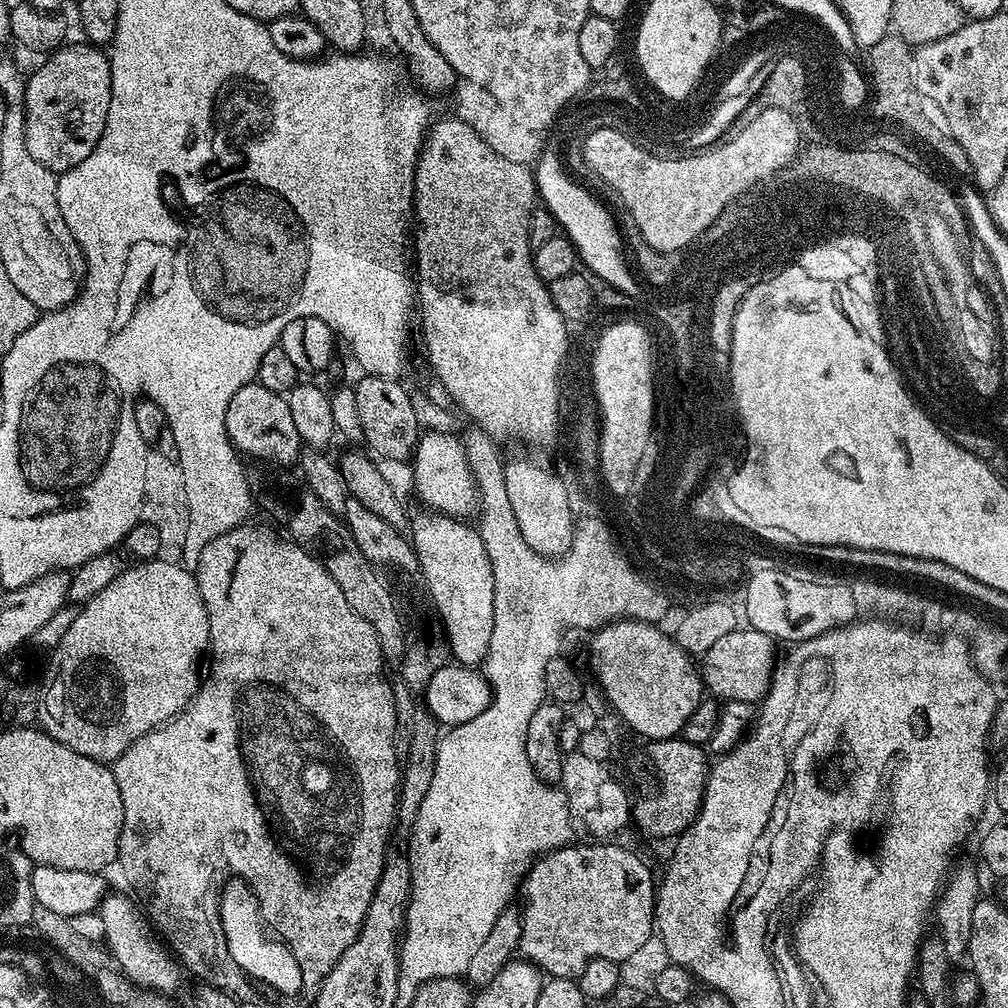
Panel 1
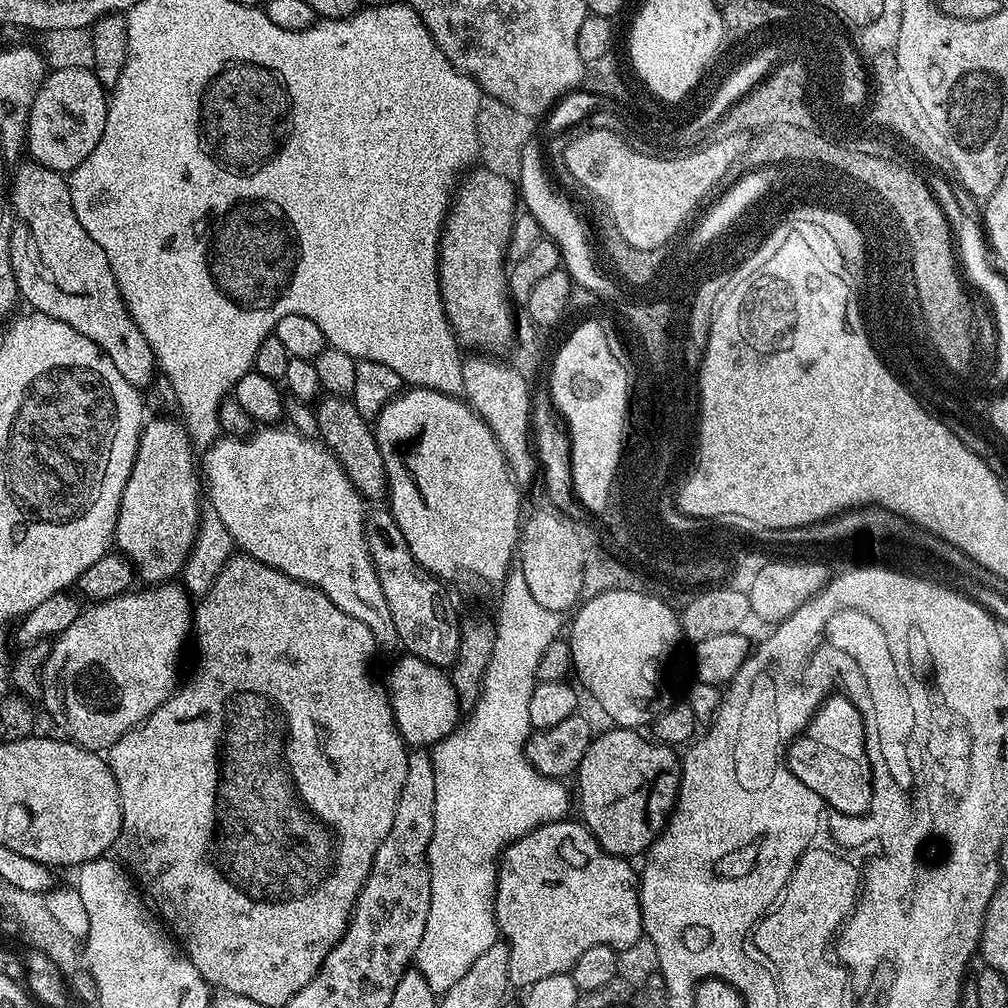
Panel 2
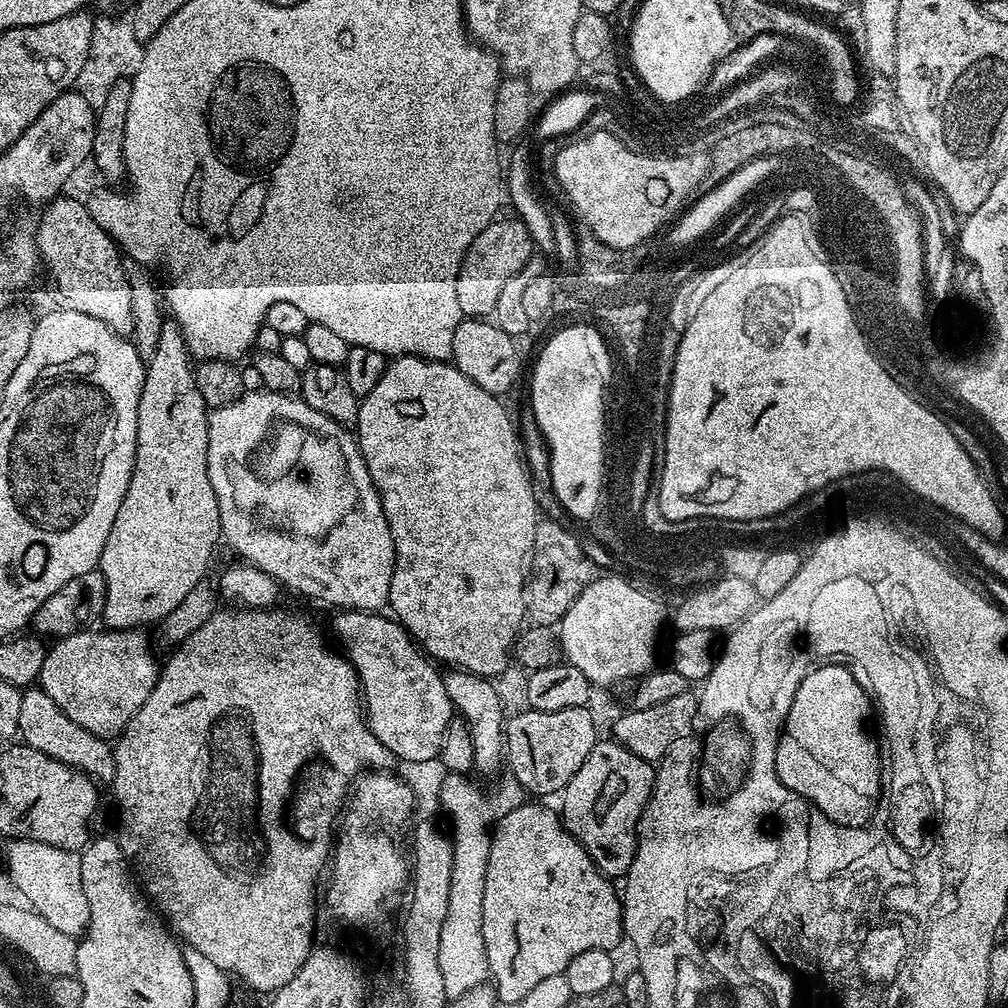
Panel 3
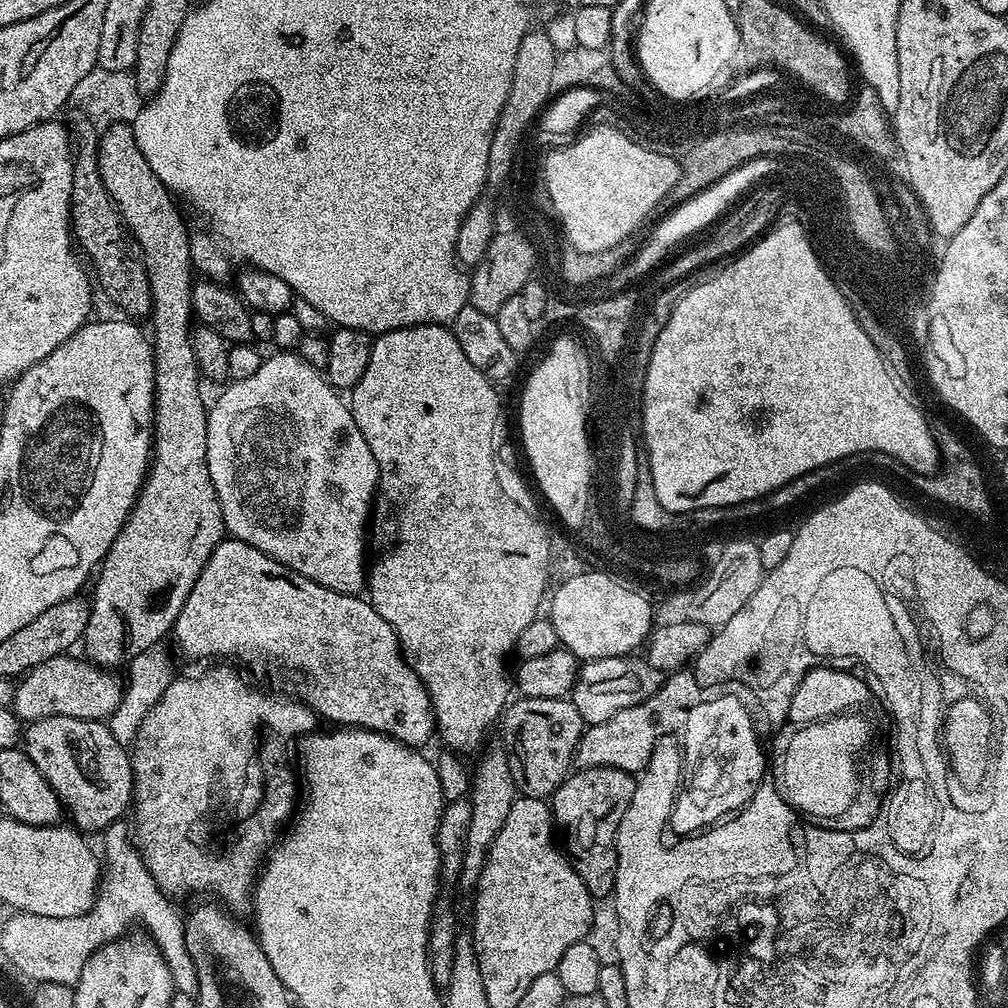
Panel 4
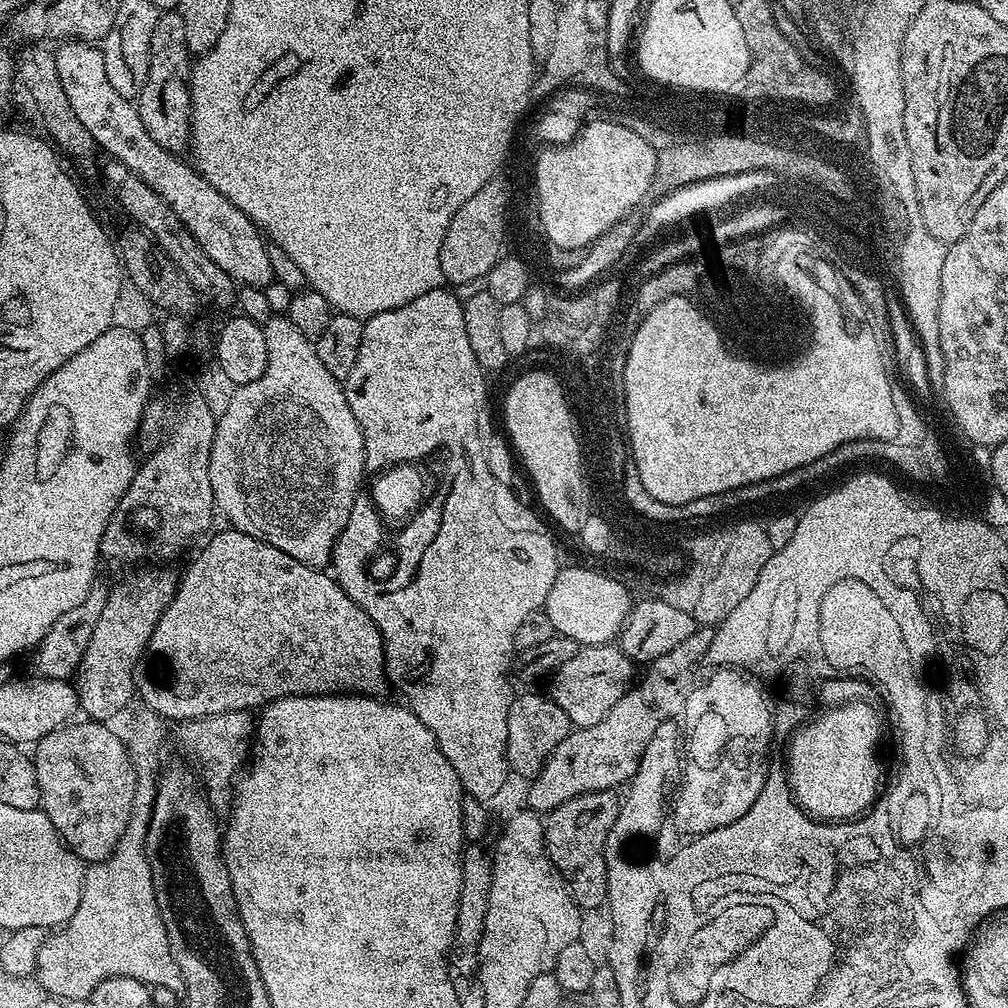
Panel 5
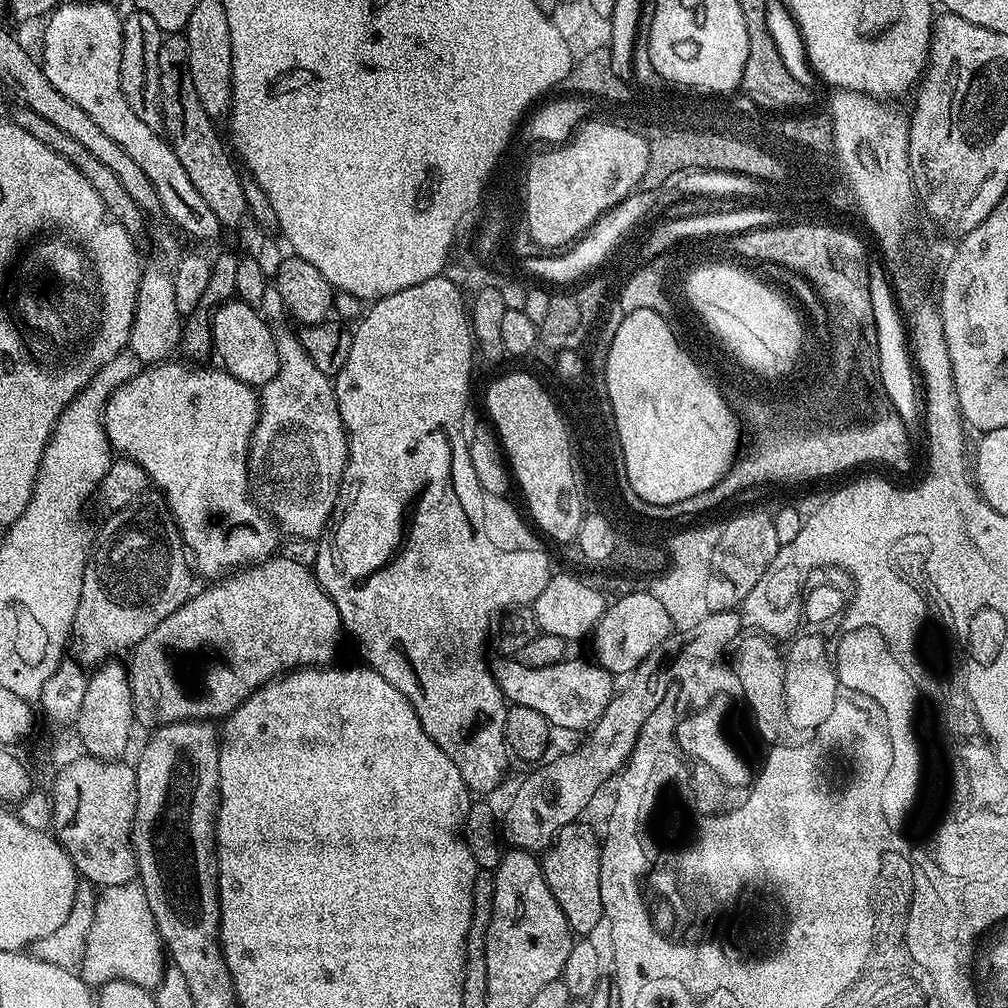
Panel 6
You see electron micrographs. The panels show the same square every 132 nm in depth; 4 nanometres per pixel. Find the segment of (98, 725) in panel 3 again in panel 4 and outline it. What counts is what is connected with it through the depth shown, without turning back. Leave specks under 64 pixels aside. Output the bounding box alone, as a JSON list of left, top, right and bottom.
[10,654,124,722]

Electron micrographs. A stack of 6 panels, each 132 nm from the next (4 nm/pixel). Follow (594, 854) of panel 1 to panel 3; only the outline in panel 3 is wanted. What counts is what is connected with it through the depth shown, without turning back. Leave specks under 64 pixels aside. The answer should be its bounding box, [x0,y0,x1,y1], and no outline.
[482,802,626,1006]

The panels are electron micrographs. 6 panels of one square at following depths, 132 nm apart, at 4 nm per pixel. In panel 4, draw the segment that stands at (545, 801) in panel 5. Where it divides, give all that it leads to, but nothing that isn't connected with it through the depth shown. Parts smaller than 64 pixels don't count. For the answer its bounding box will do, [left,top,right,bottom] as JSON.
[575,670,702,774]

